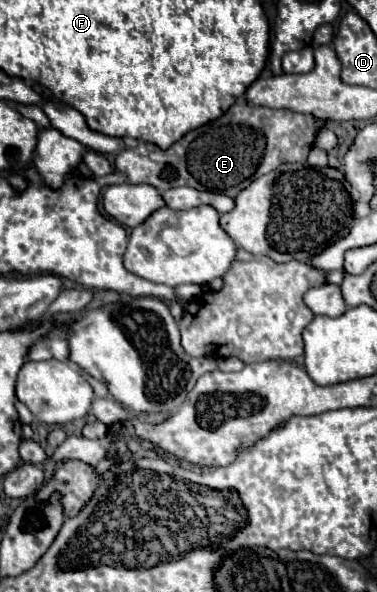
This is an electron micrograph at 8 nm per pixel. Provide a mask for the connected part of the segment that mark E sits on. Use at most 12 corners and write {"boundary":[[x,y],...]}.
{"boundary":[[257,107],[167,151],[121,151],[115,169],[159,191],[235,197],[281,163],[305,163],[327,121]]}

